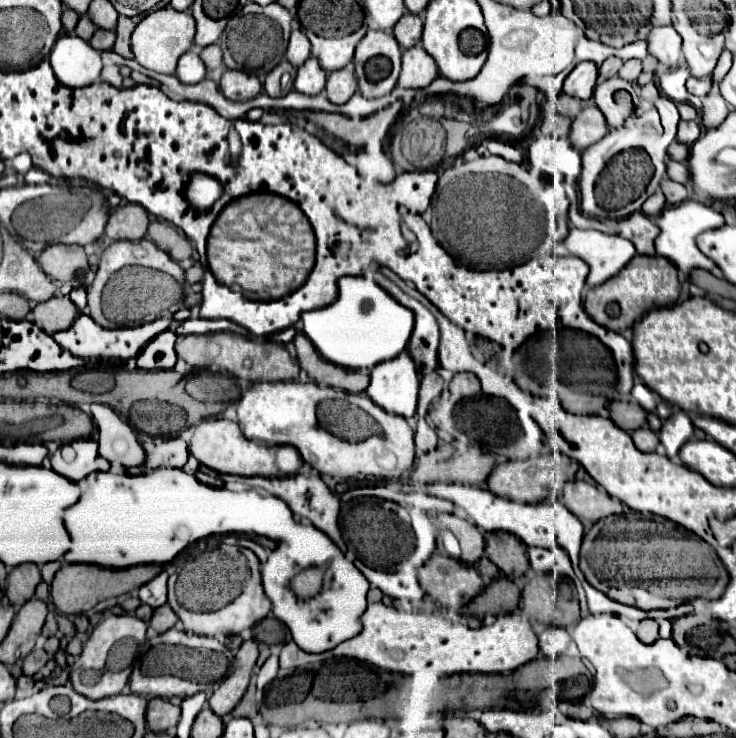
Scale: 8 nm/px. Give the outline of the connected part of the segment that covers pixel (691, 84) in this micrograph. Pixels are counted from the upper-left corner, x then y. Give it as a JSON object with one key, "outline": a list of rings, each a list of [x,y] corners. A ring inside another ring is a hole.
{"outline":[[[692,76],[692,78],[688,78],[686,88],[696,96],[706,96],[712,88],[712,76],[708,76],[708,78],[694,78]]]}

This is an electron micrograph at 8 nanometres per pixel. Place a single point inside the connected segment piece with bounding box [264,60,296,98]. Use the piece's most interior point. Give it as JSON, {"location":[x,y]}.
{"location":[273,85]}

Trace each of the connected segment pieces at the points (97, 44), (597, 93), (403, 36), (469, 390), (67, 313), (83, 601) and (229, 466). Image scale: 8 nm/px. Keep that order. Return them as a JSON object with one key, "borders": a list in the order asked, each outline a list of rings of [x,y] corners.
{"borders":[[[[98,28],[94,32],[94,36],[90,38],[90,44],[96,48],[96,50],[110,50],[116,42],[116,34],[112,30],[102,30]]],[[[614,76],[604,80],[594,90],[594,102],[606,116],[610,128],[618,128],[624,124],[626,116],[632,112],[632,84]]],[[[404,14],[396,26],[394,26],[394,36],[398,40],[398,44],[402,46],[402,50],[420,44],[422,40],[422,18],[418,14]]],[[[458,372],[454,374],[452,382],[450,382],[450,392],[452,394],[460,394],[460,396],[474,396],[480,392],[480,382],[474,374],[470,372]]],[[[54,296],[46,302],[36,304],[32,316],[34,316],[34,324],[52,336],[72,326],[74,318],[78,318],[78,308],[72,304],[70,298]]],[[[64,563],[55,574],[50,585],[50,594],[56,608],[64,614],[84,614],[92,606],[96,606],[100,600],[106,600],[110,596],[118,596],[130,590],[140,588],[142,584],[150,582],[164,570],[162,564],[142,564],[142,566],[130,566],[124,569],[100,568],[94,564],[68,564]]],[[[208,418],[202,420],[192,436],[188,446],[190,454],[200,460],[200,464],[222,472],[222,474],[240,474],[240,476],[282,476],[282,472],[274,464],[274,446],[260,444],[244,438],[240,426],[226,418]]]]}

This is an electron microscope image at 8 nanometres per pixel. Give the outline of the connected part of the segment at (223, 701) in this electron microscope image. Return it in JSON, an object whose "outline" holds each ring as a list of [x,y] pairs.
{"outline":[[[246,640],[234,656],[232,672],[218,684],[216,692],[208,700],[214,714],[224,718],[236,708],[236,704],[242,700],[242,696],[248,688],[250,674],[252,674],[256,660],[258,660],[258,644],[254,640]]]}

